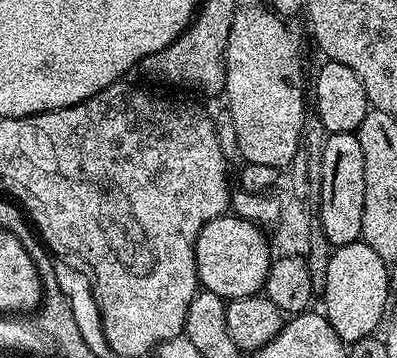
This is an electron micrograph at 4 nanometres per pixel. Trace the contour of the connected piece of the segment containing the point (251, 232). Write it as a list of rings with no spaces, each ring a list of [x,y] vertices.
[[[235,215],[215,217],[202,227],[196,240],[196,280],[209,293],[225,299],[249,297],[263,290],[274,260],[265,230]]]

